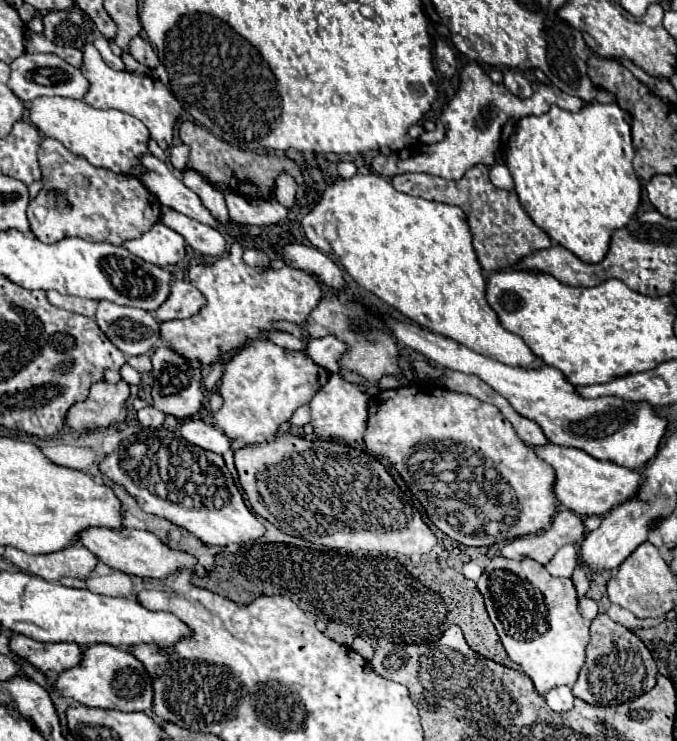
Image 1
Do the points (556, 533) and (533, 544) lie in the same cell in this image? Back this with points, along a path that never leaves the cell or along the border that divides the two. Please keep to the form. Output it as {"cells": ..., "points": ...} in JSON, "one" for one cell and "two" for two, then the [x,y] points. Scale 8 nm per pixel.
{"cells":"one","points":[[544,540]]}

